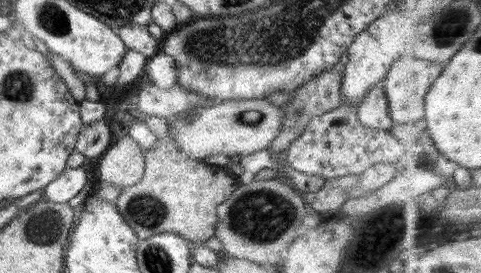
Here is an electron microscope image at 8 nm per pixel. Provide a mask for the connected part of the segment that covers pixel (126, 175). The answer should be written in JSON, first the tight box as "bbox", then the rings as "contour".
{"bbox":[99,134,145,189],"contour":[[[128,134],[107,149],[99,160],[100,185],[125,189],[137,185],[145,170],[145,150]]]}

